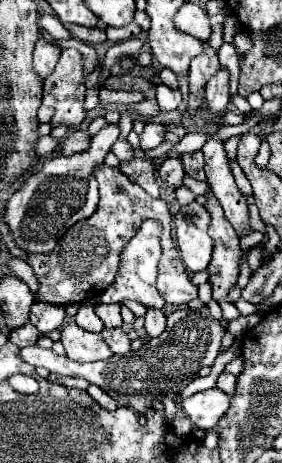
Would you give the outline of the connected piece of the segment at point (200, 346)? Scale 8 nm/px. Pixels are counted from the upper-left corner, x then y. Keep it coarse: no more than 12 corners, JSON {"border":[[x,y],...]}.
{"border":[[176,310],[136,352],[80,364],[40,346],[20,358],[86,378],[140,412],[176,396],[224,338],[210,310]]}

